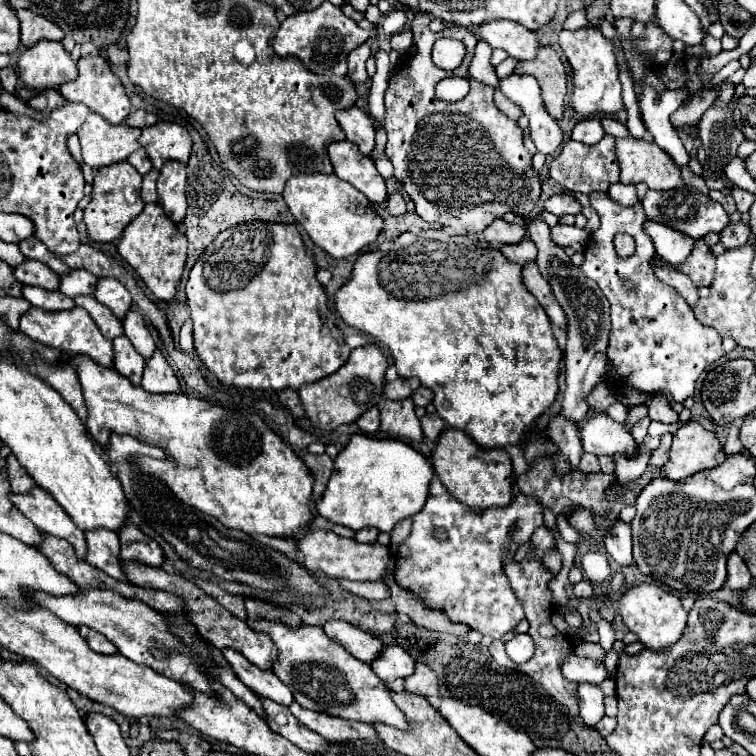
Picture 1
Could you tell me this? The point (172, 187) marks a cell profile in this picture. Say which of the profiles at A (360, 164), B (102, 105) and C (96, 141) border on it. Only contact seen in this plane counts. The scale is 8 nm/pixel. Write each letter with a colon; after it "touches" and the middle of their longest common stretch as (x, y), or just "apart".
A: apart
B: apart
C: apart

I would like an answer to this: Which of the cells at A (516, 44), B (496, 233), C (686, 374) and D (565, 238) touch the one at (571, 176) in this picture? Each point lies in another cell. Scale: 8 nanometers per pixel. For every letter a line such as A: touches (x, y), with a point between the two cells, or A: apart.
A: apart
B: apart
C: touches (599, 190)
D: apart

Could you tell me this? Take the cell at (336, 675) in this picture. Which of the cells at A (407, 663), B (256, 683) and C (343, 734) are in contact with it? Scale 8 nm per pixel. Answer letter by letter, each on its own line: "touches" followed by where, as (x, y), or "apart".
A: touches (377, 675)
B: touches (284, 684)
C: touches (331, 715)

